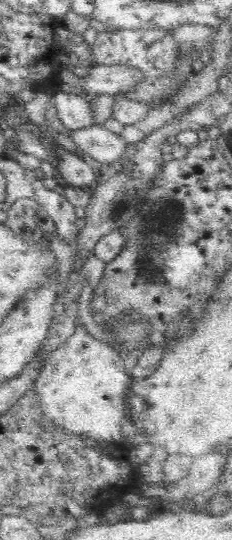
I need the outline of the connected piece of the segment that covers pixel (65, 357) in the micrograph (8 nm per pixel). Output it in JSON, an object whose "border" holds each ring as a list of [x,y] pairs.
{"border":[[[89,326],[87,330],[77,328],[75,336],[44,361],[33,390],[39,398],[39,410],[51,427],[97,441],[125,442],[129,440],[128,430],[123,430],[123,420],[128,416],[126,394],[133,377],[114,348],[97,340],[97,336],[89,336]]]}

